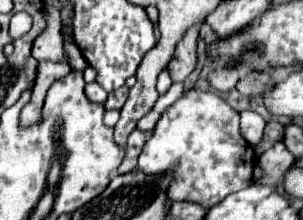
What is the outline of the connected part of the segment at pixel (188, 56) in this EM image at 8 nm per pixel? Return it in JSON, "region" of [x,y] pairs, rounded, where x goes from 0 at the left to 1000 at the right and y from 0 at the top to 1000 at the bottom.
{"region":[[[670,95],[637,114],[637,132],[624,132],[611,150],[611,168],[584,195],[578,250],[558,277],[564,359],[578,377],[584,368],[611,368],[630,341],[630,323],[644,314],[644,295],[650,295],[650,168],[657,168],[657,123],[663,114],[670,114]]]}

